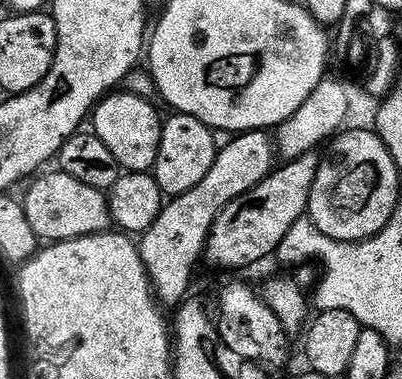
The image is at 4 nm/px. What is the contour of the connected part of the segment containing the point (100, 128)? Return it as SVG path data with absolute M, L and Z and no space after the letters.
M130 89L121 90L112 90L98 100L89 115L90 130L101 137L101 142L109 148L113 157L117 157L123 171L151 171L157 161L163 119L148 96L138 95Z

